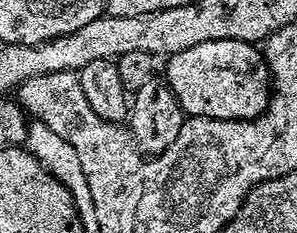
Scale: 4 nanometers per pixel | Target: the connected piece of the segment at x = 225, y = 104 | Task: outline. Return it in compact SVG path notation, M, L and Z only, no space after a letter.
M215 39L187 47L187 51L169 54L163 65L163 80L171 87L175 99L179 99L181 110L189 117L250 121L265 111L271 96L269 69L265 65L262 50L256 44L235 39Z

